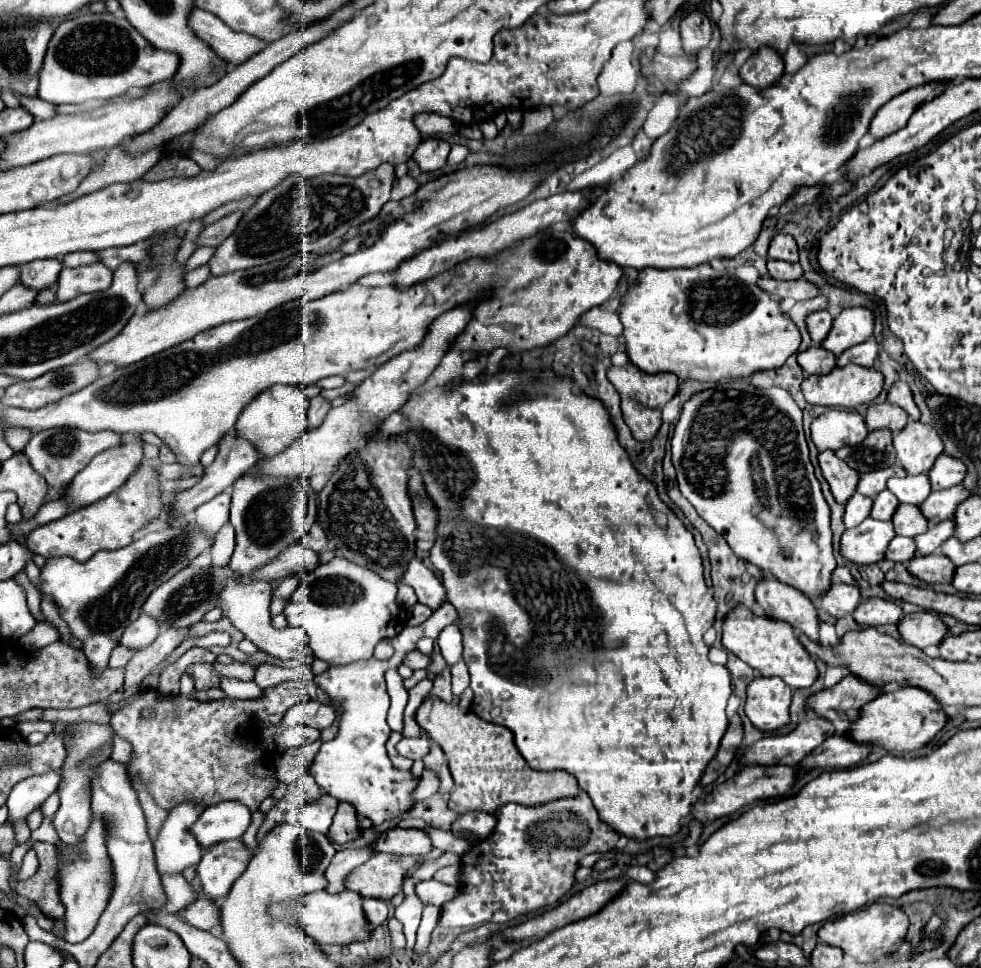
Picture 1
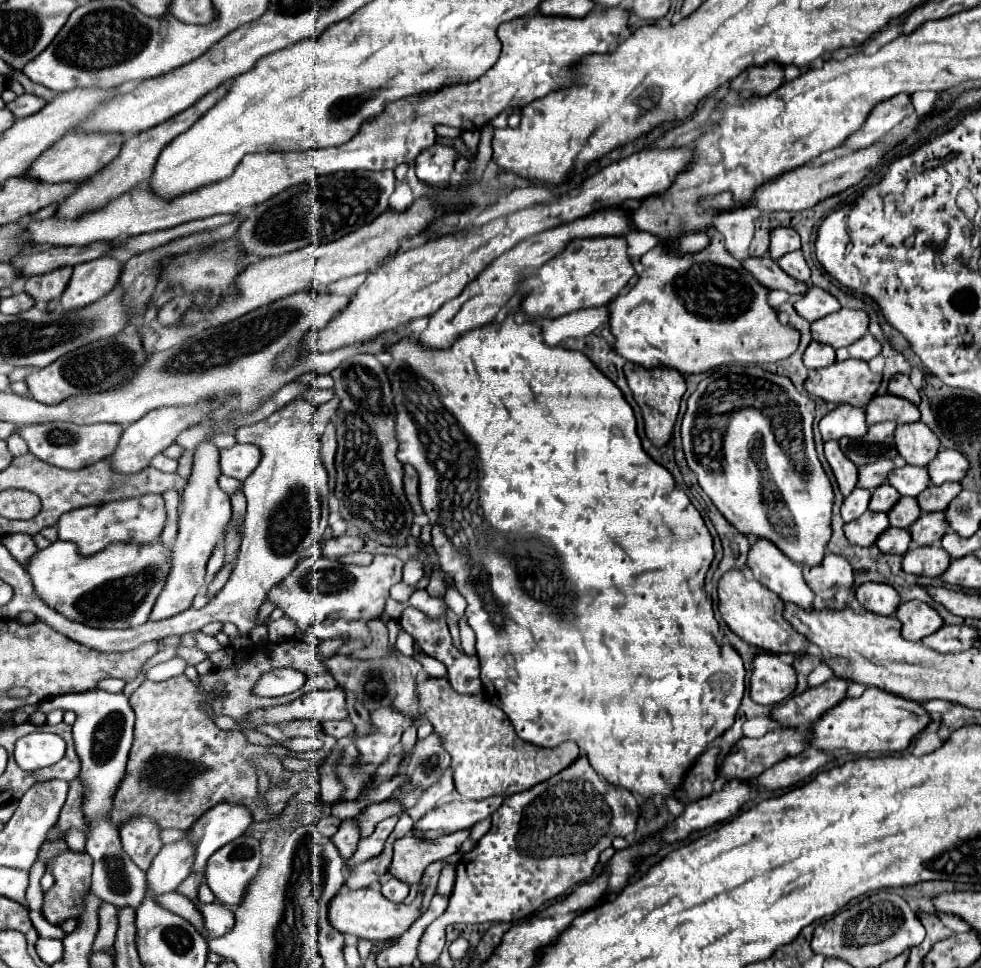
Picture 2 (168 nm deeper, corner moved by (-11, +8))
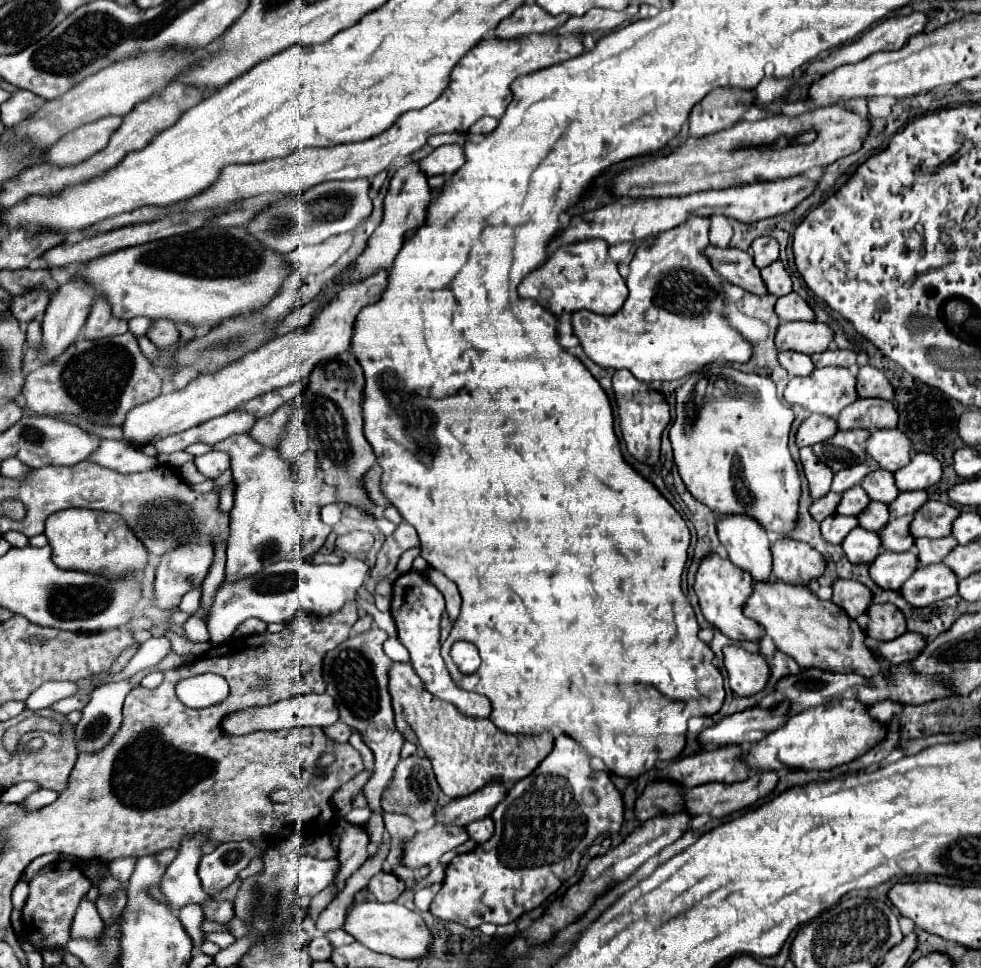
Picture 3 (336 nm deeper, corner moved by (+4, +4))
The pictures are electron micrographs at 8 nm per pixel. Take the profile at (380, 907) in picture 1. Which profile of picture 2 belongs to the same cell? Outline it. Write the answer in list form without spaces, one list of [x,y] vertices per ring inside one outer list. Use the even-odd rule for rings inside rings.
[[[390,879],[382,885],[382,895],[388,897],[390,901],[396,901],[396,903],[402,903],[404,897],[408,895],[408,885],[404,885],[402,881],[398,879]]]

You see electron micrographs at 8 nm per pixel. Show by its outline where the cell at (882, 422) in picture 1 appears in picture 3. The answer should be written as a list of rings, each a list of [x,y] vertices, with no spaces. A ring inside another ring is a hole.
[[[857,399],[837,417],[839,429],[893,429],[897,427],[897,411],[885,399]]]

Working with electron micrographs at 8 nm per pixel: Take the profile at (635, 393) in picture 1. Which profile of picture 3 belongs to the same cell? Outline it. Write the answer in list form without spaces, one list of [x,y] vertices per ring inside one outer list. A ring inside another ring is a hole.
[[[615,371],[613,375],[613,393],[617,399],[617,413],[619,413],[619,427],[621,435],[625,439],[627,451],[645,465],[655,465],[659,461],[659,445],[661,445],[661,433],[667,427],[671,415],[669,405],[665,397],[657,391],[653,391],[647,383],[635,379],[627,371]]]

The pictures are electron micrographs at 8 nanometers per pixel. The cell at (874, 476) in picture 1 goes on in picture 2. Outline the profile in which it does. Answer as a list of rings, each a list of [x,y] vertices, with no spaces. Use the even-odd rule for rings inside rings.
[[[880,459],[876,463],[868,463],[864,467],[860,467],[858,471],[858,487],[864,487],[864,489],[876,489],[880,487],[882,483],[886,483],[888,479],[888,473],[894,469],[894,461],[890,459]]]

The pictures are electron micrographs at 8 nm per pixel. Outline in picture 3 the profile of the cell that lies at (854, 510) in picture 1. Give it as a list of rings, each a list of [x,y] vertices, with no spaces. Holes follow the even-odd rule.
[[[829,491],[825,497],[821,497],[821,499],[813,501],[813,505],[809,507],[811,517],[813,517],[815,521],[819,521],[819,523],[821,523],[825,517],[829,517],[829,515],[833,515],[833,513],[835,513],[839,499],[841,499],[841,495],[839,495],[839,493]]]

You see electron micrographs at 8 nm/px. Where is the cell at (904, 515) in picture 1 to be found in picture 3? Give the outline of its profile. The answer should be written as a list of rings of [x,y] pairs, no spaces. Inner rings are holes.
[[[871,501],[865,513],[857,515],[857,521],[859,521],[859,527],[867,531],[881,531],[885,527],[885,521],[889,521],[889,509],[885,503]]]

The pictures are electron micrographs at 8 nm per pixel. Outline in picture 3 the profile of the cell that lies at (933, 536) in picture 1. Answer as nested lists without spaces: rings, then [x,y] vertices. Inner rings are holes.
[[[911,517],[889,519],[885,529],[879,531],[881,547],[885,551],[909,551],[915,543],[915,539],[909,533],[909,523],[911,523]]]

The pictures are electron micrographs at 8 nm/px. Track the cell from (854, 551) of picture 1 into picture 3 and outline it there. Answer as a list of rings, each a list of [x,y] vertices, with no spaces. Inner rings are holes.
[[[835,513],[833,517],[827,517],[825,521],[821,521],[821,535],[829,543],[839,543],[855,527],[857,527],[857,519],[855,517],[845,517],[845,515],[837,515]]]

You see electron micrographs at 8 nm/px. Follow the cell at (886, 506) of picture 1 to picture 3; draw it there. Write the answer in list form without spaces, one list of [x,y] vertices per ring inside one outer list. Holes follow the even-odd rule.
[[[855,485],[853,489],[849,489],[849,493],[843,493],[841,495],[841,501],[837,505],[837,513],[839,515],[857,515],[861,513],[865,507],[869,505],[869,497],[867,493]]]

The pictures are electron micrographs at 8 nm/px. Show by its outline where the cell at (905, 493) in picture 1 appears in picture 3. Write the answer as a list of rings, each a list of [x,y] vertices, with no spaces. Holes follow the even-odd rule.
[[[877,469],[877,471],[867,473],[865,479],[861,481],[861,487],[865,489],[865,493],[871,501],[887,503],[885,499],[893,501],[893,497],[899,495],[899,489],[895,487],[895,481],[893,481],[893,473],[885,471],[885,469]]]

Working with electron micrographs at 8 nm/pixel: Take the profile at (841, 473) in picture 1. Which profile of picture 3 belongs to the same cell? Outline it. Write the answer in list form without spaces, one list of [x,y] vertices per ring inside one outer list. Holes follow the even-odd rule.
[[[811,447],[799,449],[799,459],[801,459],[801,465],[803,465],[803,473],[807,477],[807,483],[809,483],[811,497],[819,499],[825,493],[829,493],[833,471],[813,455]]]

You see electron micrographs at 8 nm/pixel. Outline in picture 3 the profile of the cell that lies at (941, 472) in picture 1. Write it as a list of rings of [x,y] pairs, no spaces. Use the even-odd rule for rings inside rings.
[[[915,453],[909,465],[893,473],[899,491],[927,489],[941,479],[941,463],[931,453]]]

